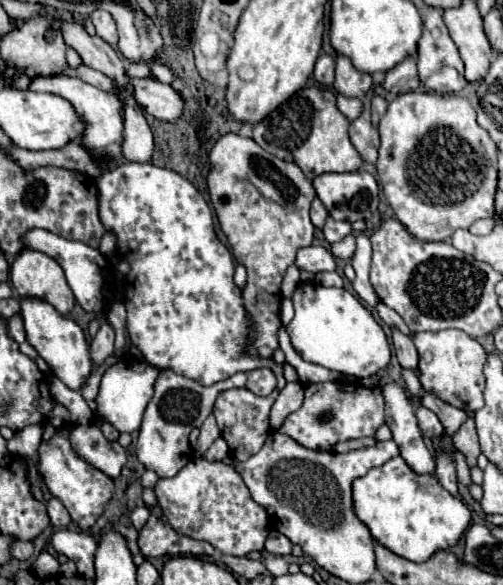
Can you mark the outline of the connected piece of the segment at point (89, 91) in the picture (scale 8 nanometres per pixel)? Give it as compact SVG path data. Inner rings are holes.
M34 77L30 83L30 91L46 91L60 95L68 99L76 113L86 121L86 131L82 135L82 143L96 155L96 157L110 157L114 165L122 163L122 151L120 151L120 141L122 141L122 103L118 97L110 95L108 91L102 91L82 79L72 79L72 77Z

